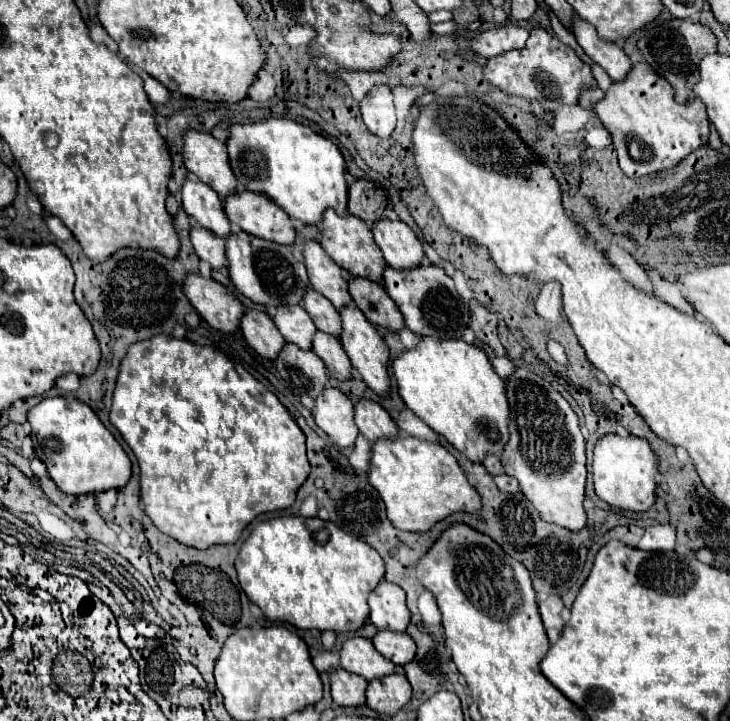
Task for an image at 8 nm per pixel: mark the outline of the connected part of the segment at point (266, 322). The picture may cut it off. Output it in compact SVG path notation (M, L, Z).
M246 310L240 322L240 330L250 348L254 348L260 356L274 360L286 340L274 326L272 318L262 310Z

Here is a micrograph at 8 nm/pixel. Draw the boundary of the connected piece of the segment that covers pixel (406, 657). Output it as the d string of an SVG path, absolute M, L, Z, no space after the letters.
M378 630L376 636L372 638L372 644L376 646L376 650L388 658L394 664L404 666L406 662L410 662L416 654L416 644L414 640L404 634L404 632L388 632L388 630Z

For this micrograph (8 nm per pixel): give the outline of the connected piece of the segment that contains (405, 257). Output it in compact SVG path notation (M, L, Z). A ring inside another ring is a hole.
M378 220L372 224L372 236L384 254L388 266L404 270L420 266L424 258L418 236L402 220Z

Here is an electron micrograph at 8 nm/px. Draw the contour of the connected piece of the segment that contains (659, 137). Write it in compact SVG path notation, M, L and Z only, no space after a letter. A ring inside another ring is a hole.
M646 62L632 64L628 76L610 86L604 98L594 104L594 114L610 132L620 168L630 178L674 168L684 156L708 142L710 134L704 102L694 96L686 104L678 104L672 86Z

